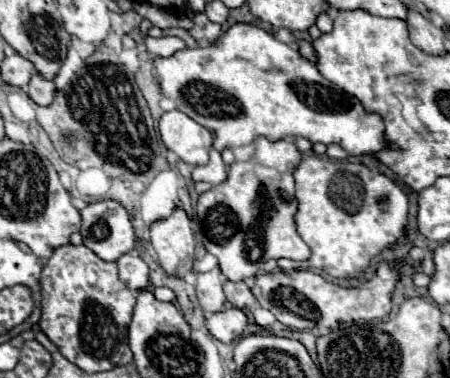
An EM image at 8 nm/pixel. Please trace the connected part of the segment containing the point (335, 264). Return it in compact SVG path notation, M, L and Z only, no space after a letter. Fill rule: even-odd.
M312 154L302 158L294 178L298 198L298 234L310 246L312 256L304 262L278 260L282 270L318 268L332 278L358 278L370 268L372 258L404 238L404 228L408 224L408 196L384 174L374 174L358 162L334 162ZM336 174L356 174L356 178L364 182L364 206L360 206L356 214L344 214L344 210L328 198L328 186L332 186L332 178L336 178Z

